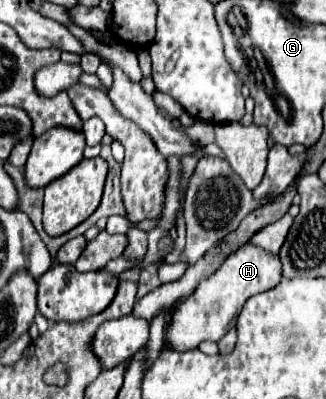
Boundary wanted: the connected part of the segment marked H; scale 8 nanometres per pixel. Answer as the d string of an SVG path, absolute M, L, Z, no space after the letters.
M244 244L232 256L228 256L228 260L210 278L204 278L194 290L194 294L178 306L170 326L164 332L164 338L172 342L172 348L178 352L192 350L204 340L218 342L236 324L236 318L244 302L254 294L270 290L280 280L282 280L280 258L262 250L260 246Z

